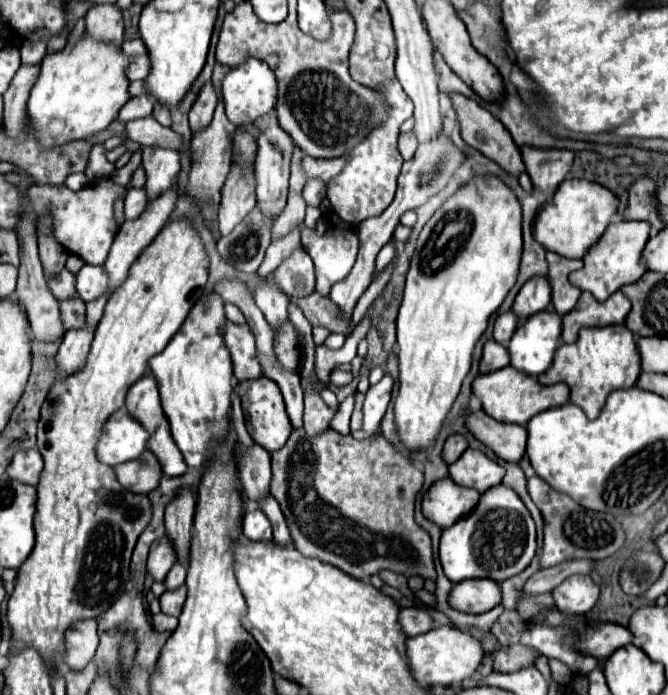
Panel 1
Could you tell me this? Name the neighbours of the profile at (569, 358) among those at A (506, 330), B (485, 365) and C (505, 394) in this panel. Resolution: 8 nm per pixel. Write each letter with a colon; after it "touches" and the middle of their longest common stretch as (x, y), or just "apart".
A: apart
B: apart
C: touches (555, 383)

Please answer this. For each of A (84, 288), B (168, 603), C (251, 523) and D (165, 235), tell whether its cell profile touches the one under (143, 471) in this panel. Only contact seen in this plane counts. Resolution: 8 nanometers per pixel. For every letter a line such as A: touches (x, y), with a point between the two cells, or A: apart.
A: apart
B: apart
C: apart
D: touches (124, 487)

